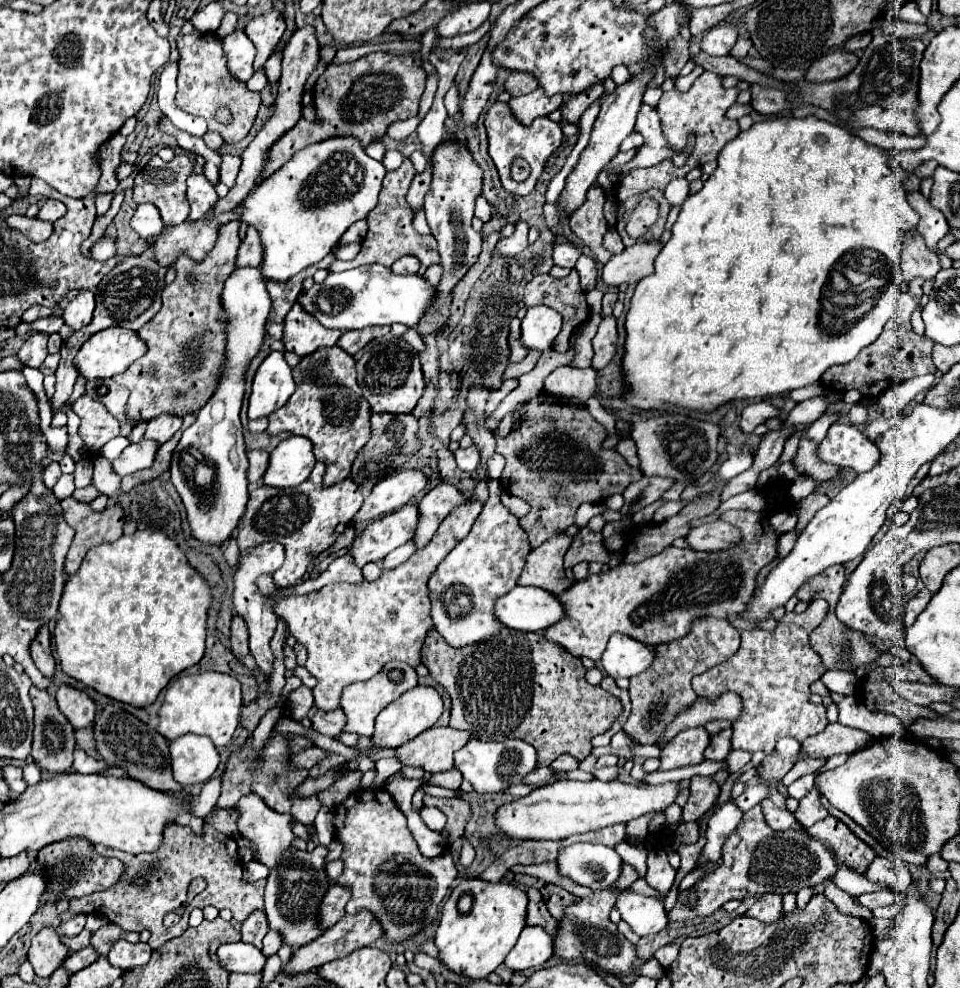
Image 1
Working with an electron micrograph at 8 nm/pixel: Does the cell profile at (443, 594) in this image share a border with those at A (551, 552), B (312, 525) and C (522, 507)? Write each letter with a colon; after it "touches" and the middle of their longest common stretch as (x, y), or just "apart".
A: touches (524, 566)
B: apart
C: touches (507, 508)

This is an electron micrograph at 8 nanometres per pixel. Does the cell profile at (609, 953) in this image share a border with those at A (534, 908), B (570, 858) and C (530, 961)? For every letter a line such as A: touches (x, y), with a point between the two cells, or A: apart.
A: touches (557, 930)
B: touches (601, 888)
C: touches (553, 946)

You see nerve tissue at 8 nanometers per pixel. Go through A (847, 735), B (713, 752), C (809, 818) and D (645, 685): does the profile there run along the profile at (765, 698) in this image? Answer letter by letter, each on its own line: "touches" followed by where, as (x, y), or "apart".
A: touches (815, 734)
B: touches (730, 738)
C: apart
D: touches (714, 666)

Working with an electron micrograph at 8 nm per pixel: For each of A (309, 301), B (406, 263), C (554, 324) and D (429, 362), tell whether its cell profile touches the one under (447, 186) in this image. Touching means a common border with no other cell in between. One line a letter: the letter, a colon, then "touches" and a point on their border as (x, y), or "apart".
A: touches (430, 309)
B: apart
C: apart
D: touches (428, 333)

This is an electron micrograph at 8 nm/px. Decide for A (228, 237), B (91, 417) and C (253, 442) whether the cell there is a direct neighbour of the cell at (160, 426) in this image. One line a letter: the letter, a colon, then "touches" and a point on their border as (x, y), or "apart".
A: touches (164, 413)
B: apart
C: apart

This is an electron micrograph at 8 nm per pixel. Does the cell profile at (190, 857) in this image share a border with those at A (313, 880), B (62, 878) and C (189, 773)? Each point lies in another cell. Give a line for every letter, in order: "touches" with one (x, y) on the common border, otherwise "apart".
A: touches (263, 894)
B: touches (107, 888)
C: apart

